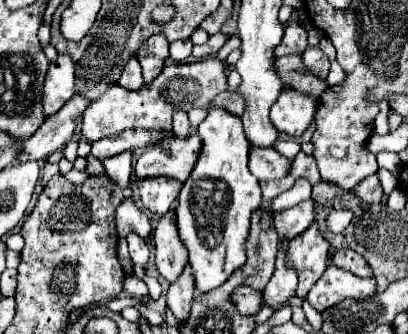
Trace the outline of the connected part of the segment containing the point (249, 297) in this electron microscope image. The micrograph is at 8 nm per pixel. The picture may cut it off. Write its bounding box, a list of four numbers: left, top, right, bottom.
[234,287,262,315]

